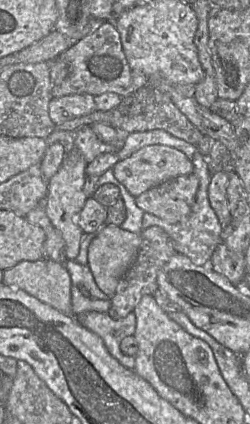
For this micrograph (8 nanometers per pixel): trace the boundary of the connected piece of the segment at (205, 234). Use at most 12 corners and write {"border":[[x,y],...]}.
{"border":[[207,158],[191,161],[199,188],[189,217],[170,224],[144,212],[142,230],[162,228],[176,253],[206,268],[223,227],[208,198]]}

